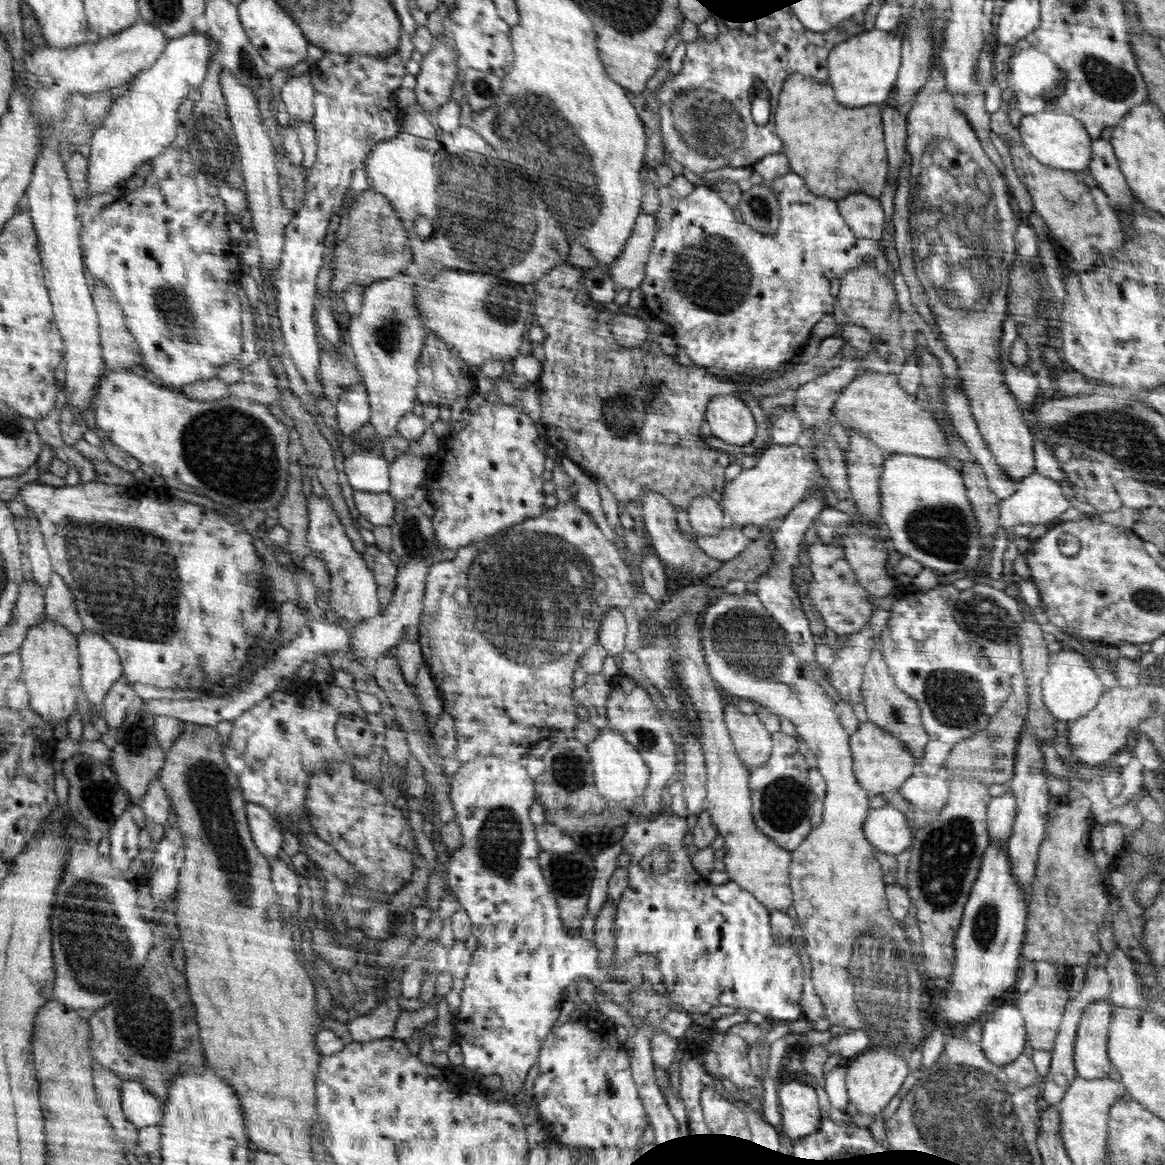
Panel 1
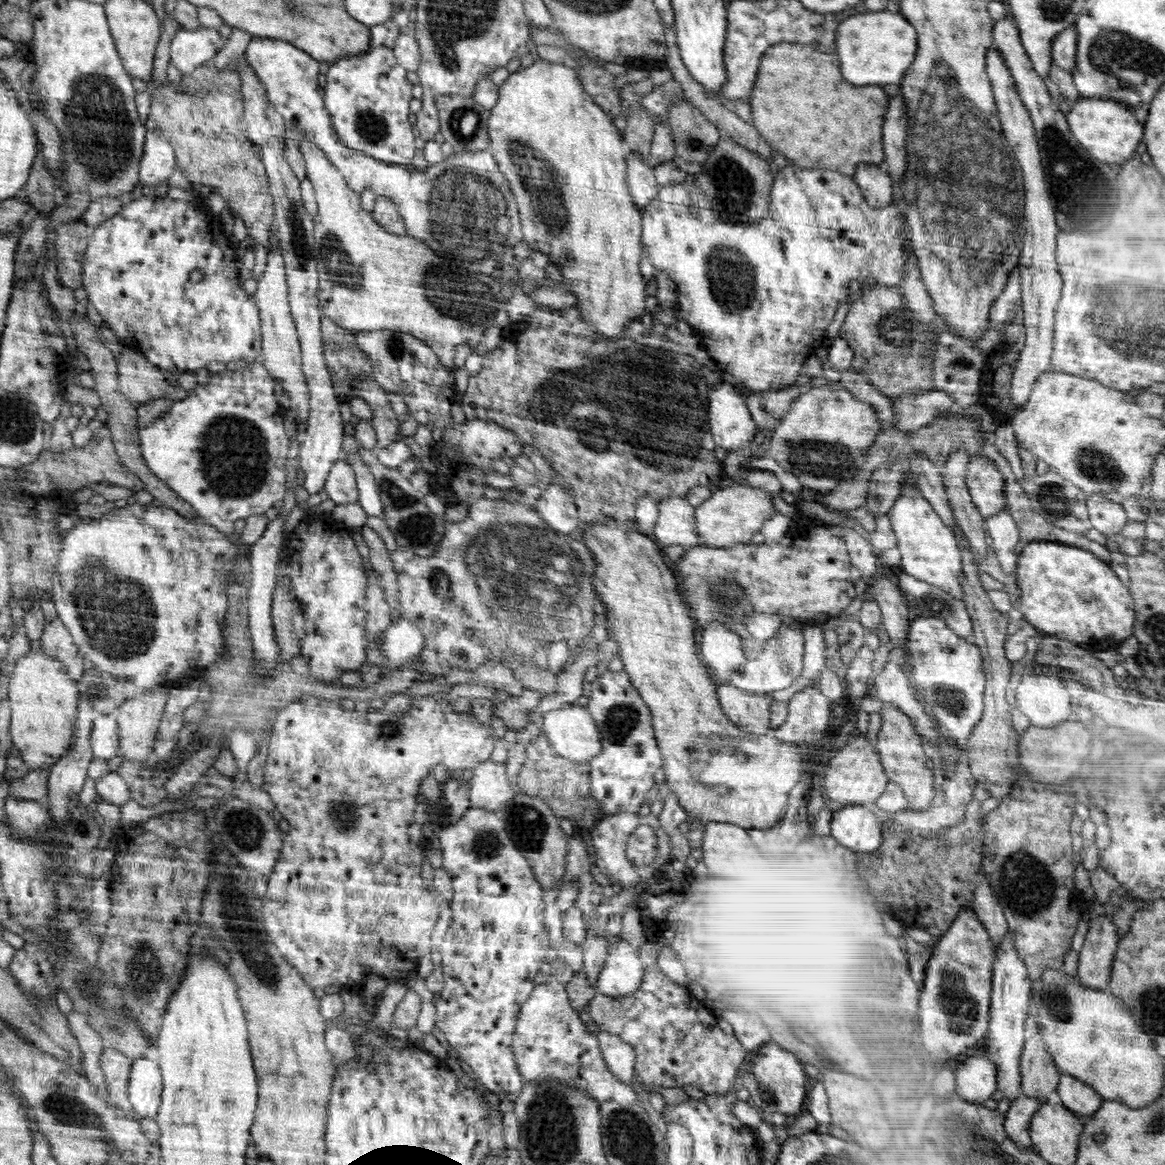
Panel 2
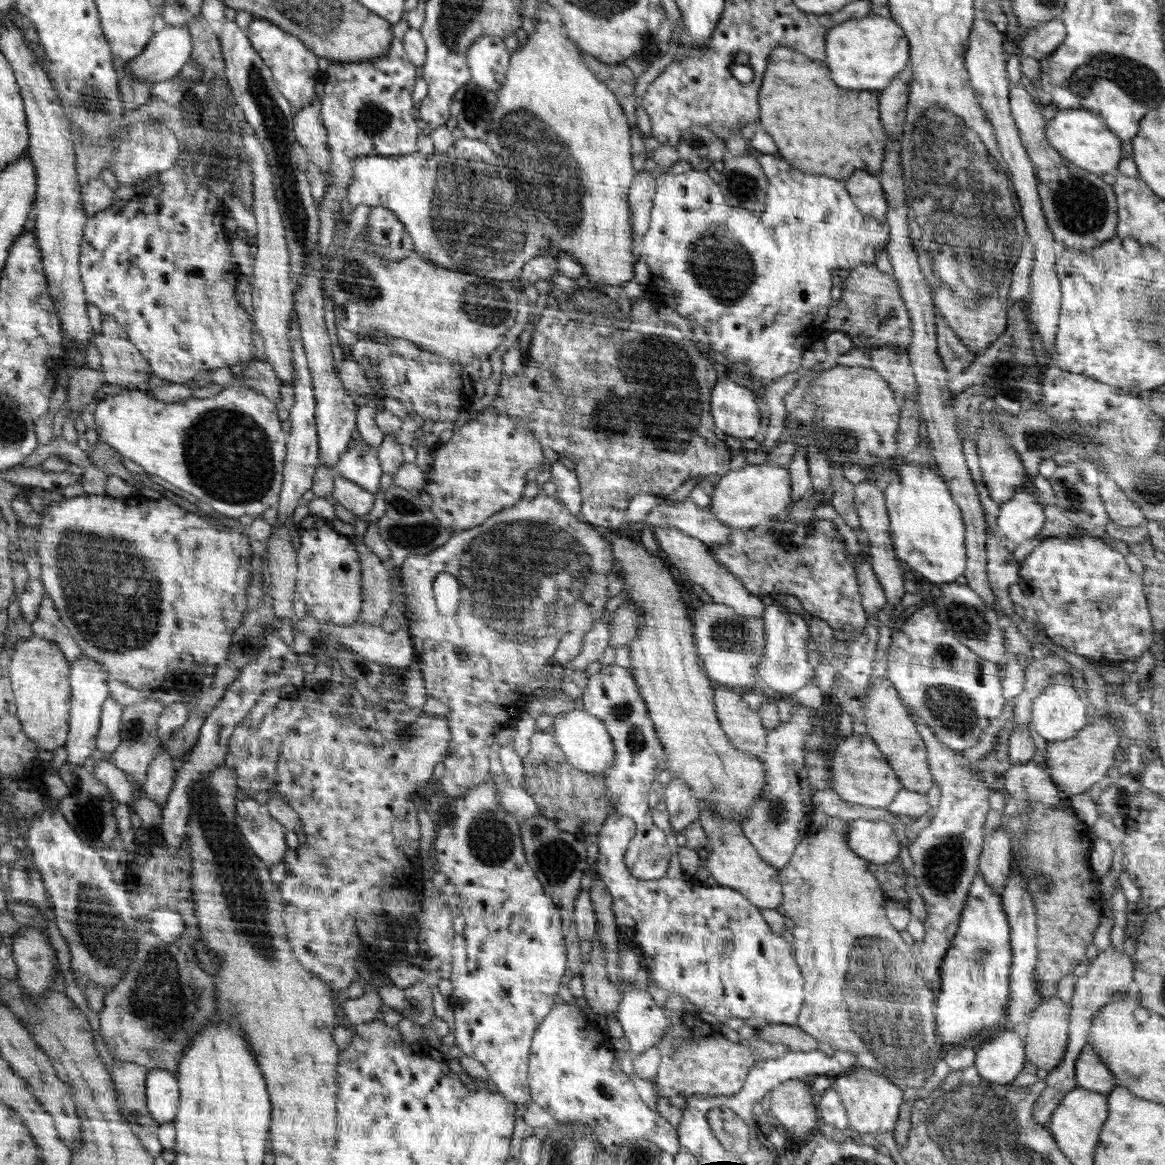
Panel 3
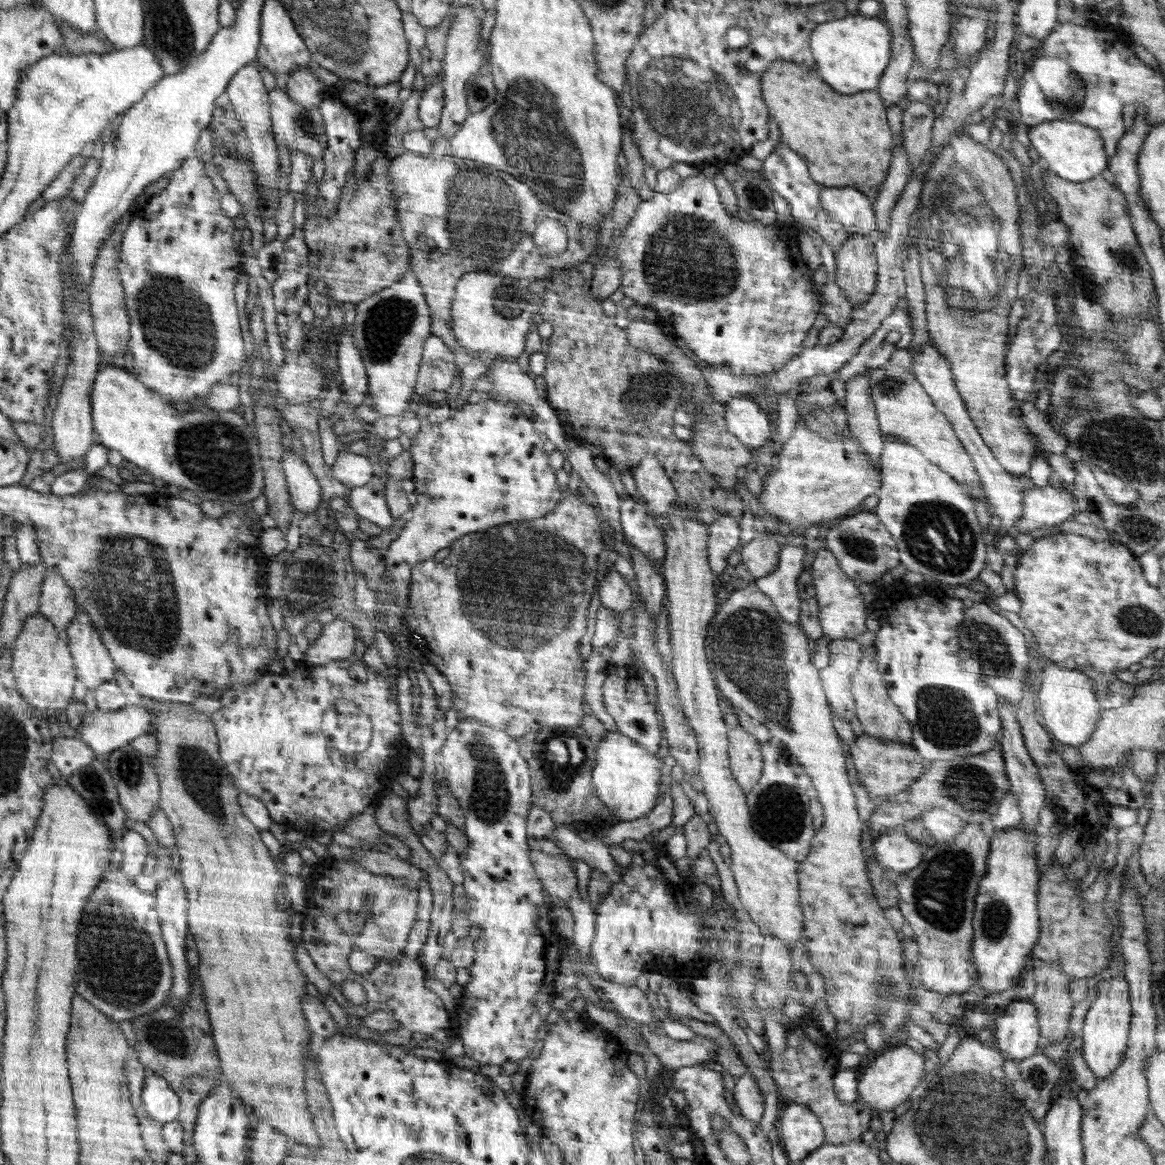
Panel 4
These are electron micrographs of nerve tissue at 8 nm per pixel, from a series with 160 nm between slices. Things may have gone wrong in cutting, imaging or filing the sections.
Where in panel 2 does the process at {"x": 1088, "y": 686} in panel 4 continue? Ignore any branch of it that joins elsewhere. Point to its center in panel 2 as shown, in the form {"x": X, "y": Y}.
{"x": 1046, "y": 699}

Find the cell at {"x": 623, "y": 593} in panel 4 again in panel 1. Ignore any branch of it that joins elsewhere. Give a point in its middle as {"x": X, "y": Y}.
{"x": 614, "y": 636}

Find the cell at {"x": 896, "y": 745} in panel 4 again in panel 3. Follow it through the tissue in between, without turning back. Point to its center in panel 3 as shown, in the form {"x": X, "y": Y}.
{"x": 860, "y": 774}

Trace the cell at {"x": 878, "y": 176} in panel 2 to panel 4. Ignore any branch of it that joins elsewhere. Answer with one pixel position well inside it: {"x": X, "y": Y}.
{"x": 853, "y": 209}

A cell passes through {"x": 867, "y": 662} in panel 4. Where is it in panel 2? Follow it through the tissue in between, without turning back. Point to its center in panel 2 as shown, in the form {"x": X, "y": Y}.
{"x": 904, "y": 762}

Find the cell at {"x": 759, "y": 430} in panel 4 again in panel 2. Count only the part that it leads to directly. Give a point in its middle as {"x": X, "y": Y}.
{"x": 733, "y": 426}

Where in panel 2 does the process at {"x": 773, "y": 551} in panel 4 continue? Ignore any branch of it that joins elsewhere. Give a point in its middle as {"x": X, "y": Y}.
{"x": 677, "y": 525}

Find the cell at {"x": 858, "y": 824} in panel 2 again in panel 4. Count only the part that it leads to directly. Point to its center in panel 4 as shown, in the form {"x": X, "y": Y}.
{"x": 896, "y": 851}

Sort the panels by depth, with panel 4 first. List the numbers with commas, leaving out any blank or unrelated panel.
4, 1, 3, 2

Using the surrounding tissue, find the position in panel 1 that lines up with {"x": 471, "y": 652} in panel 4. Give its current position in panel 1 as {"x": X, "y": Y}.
{"x": 484, "y": 670}

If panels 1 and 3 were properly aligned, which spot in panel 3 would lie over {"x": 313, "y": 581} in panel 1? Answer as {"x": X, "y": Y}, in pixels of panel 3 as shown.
{"x": 299, "y": 574}

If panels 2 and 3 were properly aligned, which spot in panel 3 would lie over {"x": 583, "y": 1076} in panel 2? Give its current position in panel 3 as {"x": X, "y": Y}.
{"x": 595, "y": 1094}

